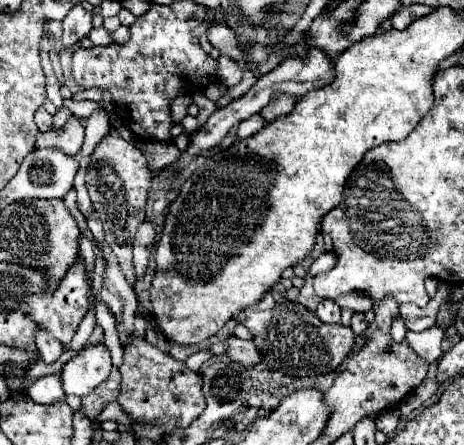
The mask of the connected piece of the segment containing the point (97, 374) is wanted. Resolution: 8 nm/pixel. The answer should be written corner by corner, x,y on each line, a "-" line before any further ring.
104,343
80,351
78,357
68,361
62,369
64,395
88,395
110,375
110,367
110,351

